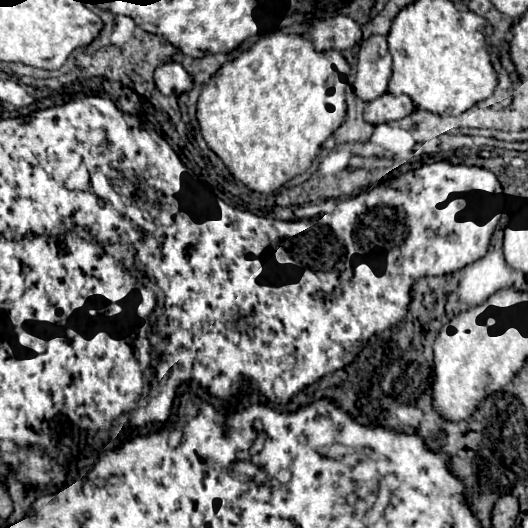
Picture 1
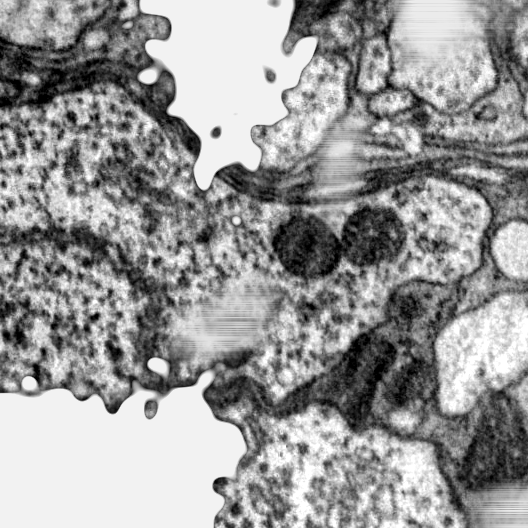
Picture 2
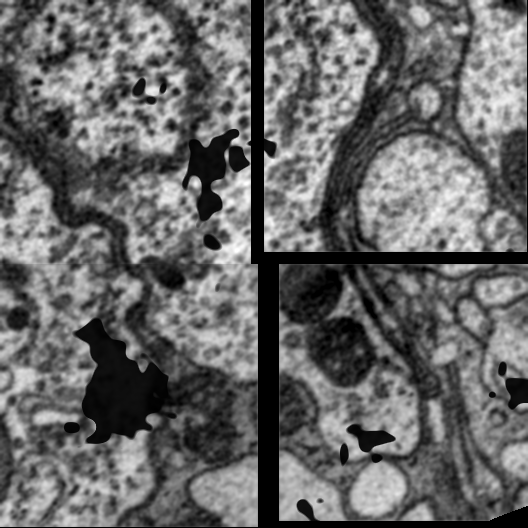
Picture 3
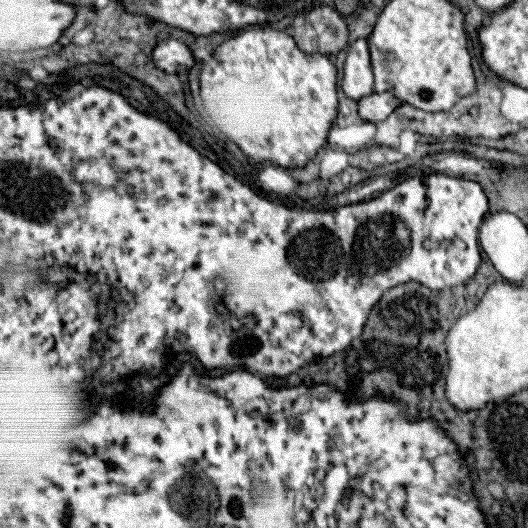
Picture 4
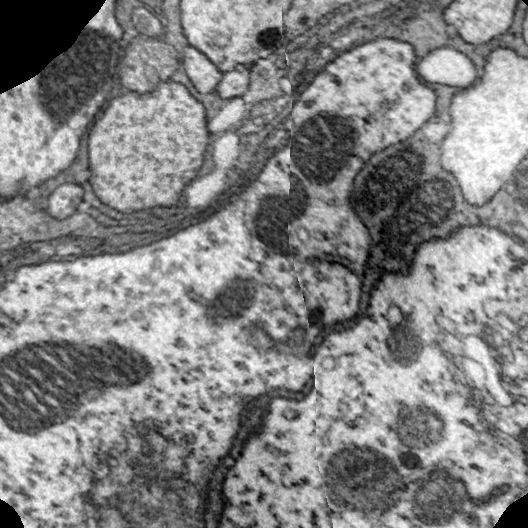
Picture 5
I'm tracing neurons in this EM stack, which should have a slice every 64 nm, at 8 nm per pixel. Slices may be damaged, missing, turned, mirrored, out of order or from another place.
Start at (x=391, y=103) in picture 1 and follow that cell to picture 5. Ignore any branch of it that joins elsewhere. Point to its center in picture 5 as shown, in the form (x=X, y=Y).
(x=233, y=85)

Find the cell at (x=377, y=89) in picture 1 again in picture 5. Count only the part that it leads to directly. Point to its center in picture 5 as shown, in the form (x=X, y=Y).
(x=205, y=76)

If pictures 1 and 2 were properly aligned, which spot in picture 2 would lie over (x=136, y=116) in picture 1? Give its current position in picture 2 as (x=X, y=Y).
(x=147, y=99)

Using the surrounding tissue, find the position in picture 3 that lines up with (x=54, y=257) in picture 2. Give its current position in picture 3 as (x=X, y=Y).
(x=186, y=63)

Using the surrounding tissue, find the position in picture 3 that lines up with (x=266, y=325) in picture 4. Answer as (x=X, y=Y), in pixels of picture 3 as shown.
(x=199, y=285)

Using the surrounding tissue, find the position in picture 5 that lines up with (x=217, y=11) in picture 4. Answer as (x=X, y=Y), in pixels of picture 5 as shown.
(x=68, y=129)

